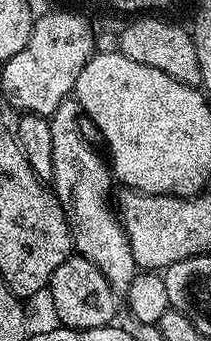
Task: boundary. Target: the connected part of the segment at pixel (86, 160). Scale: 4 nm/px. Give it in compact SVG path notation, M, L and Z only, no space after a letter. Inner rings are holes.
M69 95L62 103L58 103L48 122L54 150L54 171L50 185L64 214L68 216L75 252L94 263L94 267L106 275L106 283L110 283L116 294L127 294L138 270L130 251L130 239L126 239L126 231L120 226L120 218L113 202L112 205L108 202L108 192L114 186L109 162L101 154L100 158L92 150L91 143L84 138L85 122L75 96Z

